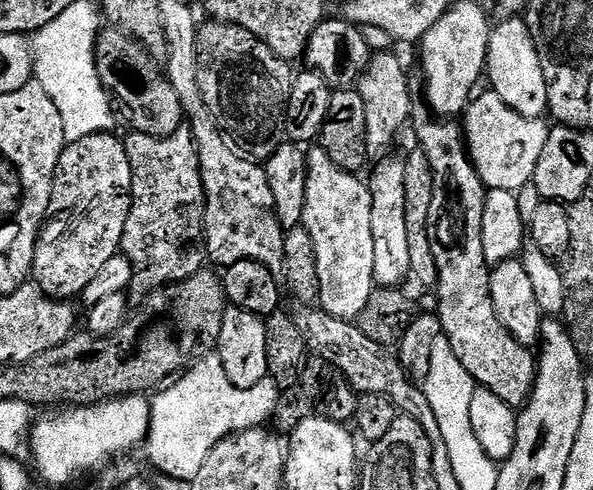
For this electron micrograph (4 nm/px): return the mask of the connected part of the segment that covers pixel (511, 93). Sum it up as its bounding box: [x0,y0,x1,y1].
[486,17,549,119]

